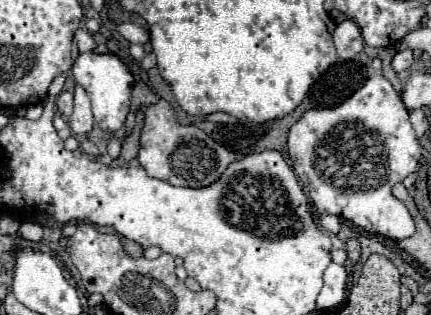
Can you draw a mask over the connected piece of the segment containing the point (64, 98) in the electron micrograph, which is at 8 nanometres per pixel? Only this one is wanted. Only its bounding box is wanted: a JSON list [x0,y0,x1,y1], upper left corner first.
[57,91,73,117]

